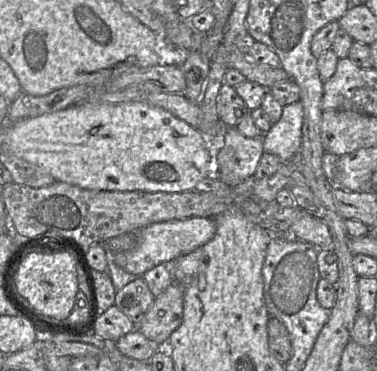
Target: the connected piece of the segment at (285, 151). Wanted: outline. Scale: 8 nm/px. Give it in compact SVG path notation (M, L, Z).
M300 100L283 106L280 119L271 125L262 138L263 153L289 162L301 146L302 124L303 106Z

